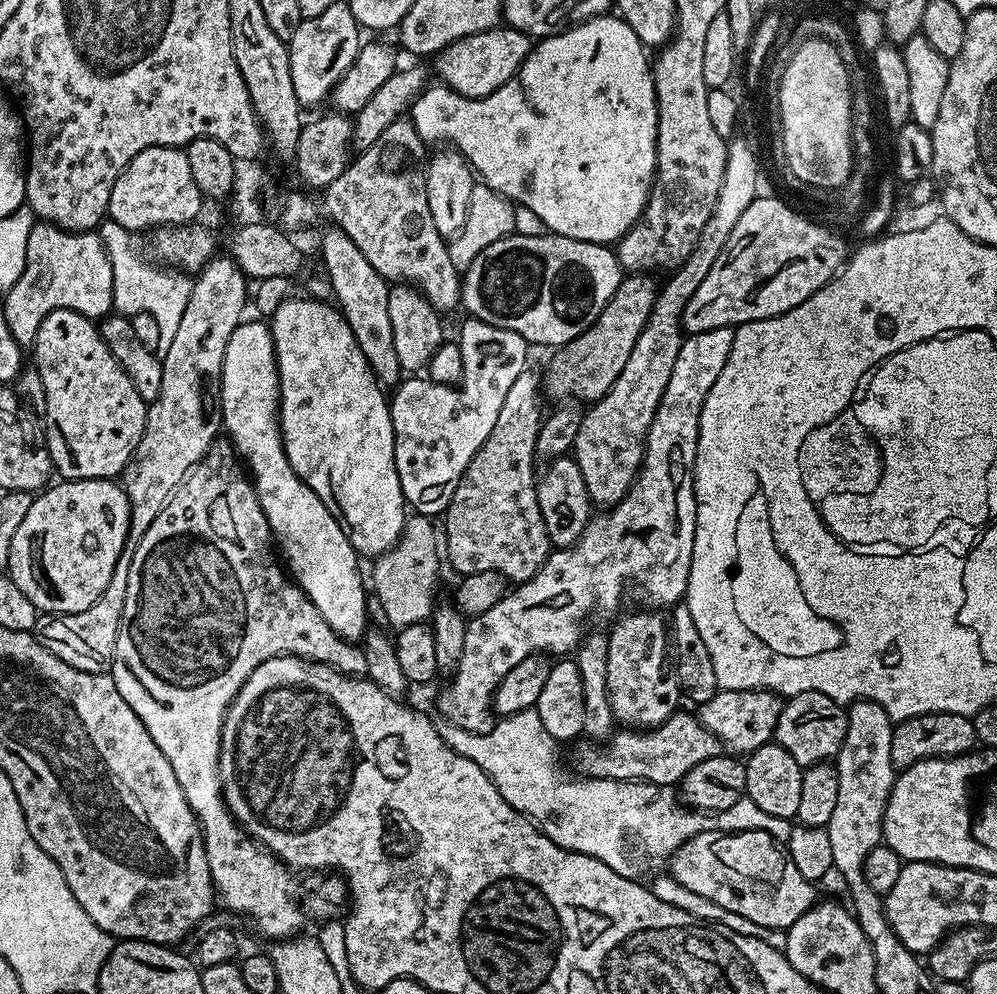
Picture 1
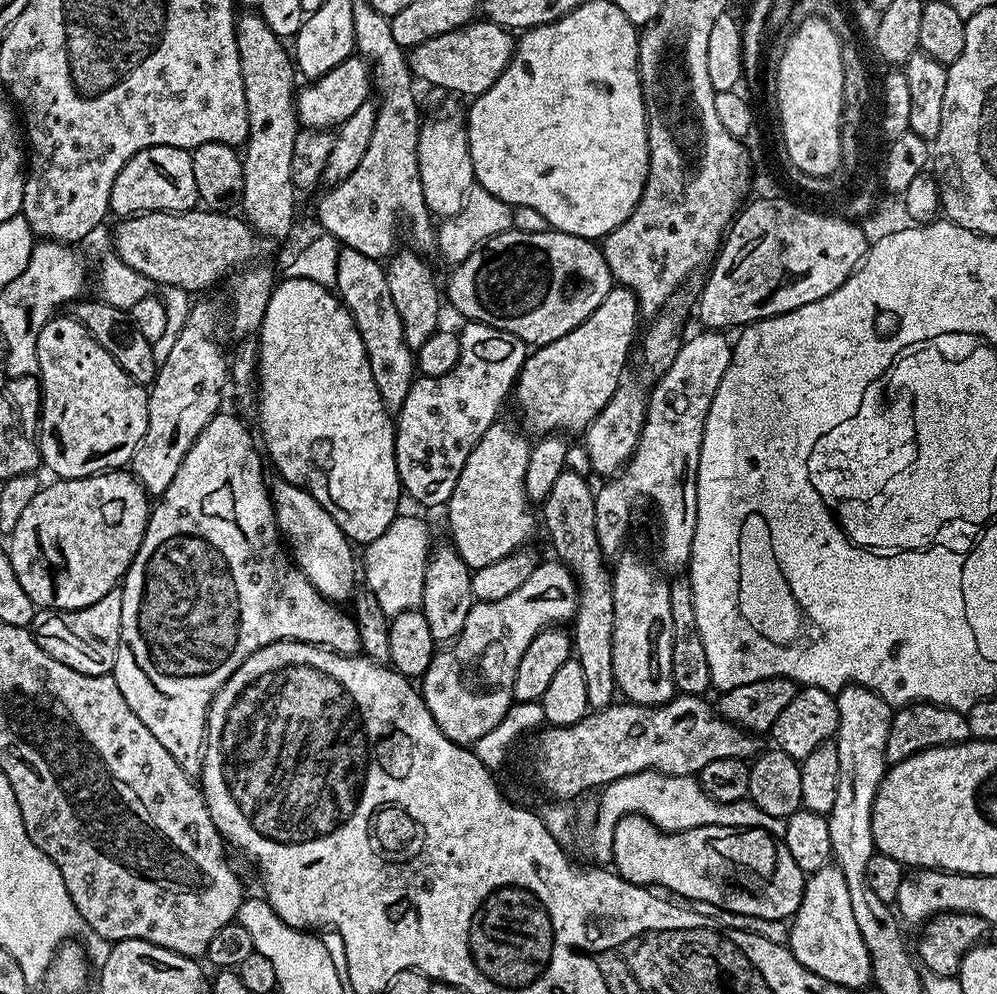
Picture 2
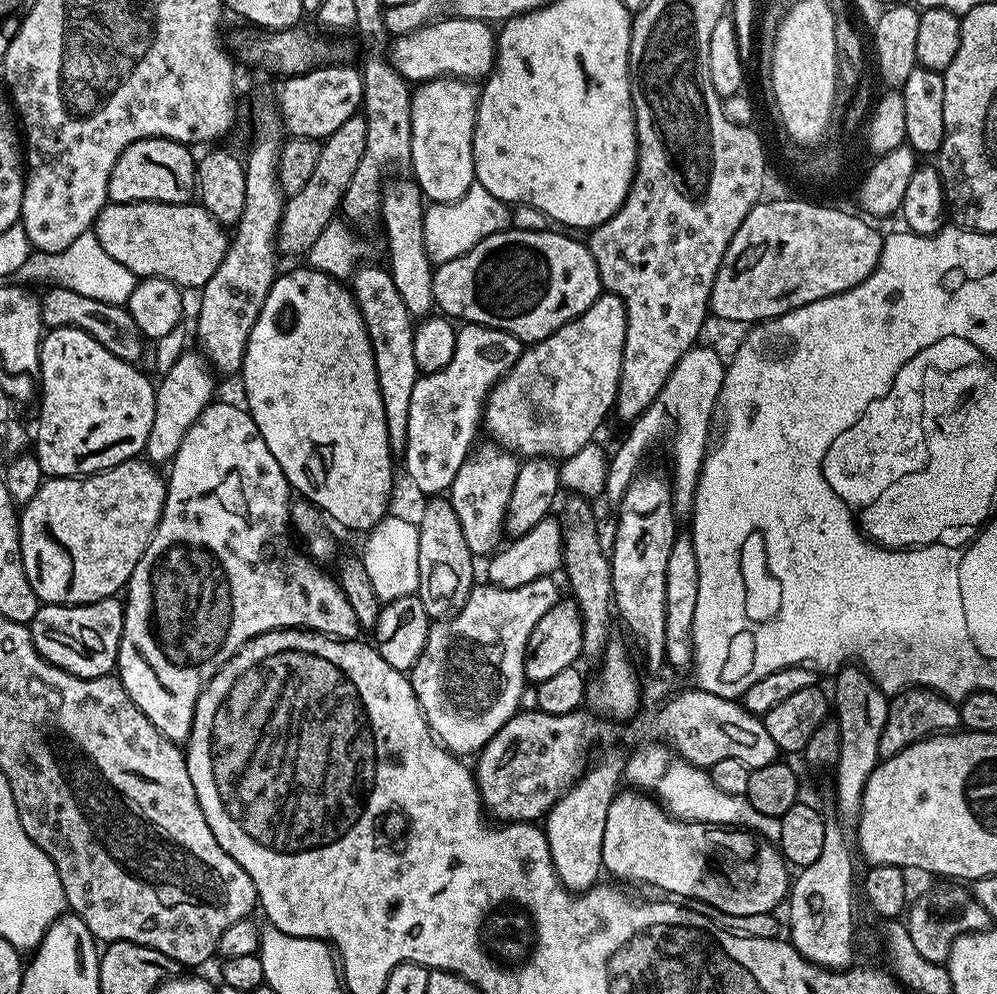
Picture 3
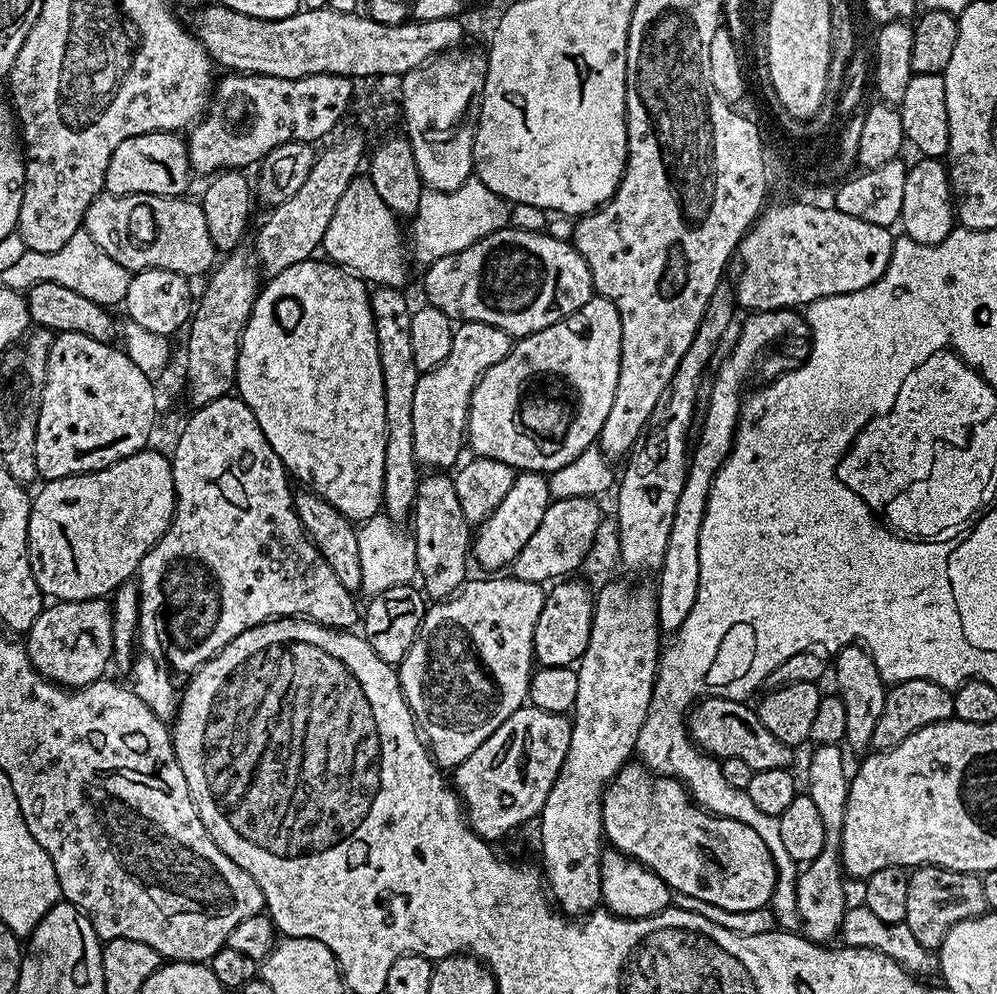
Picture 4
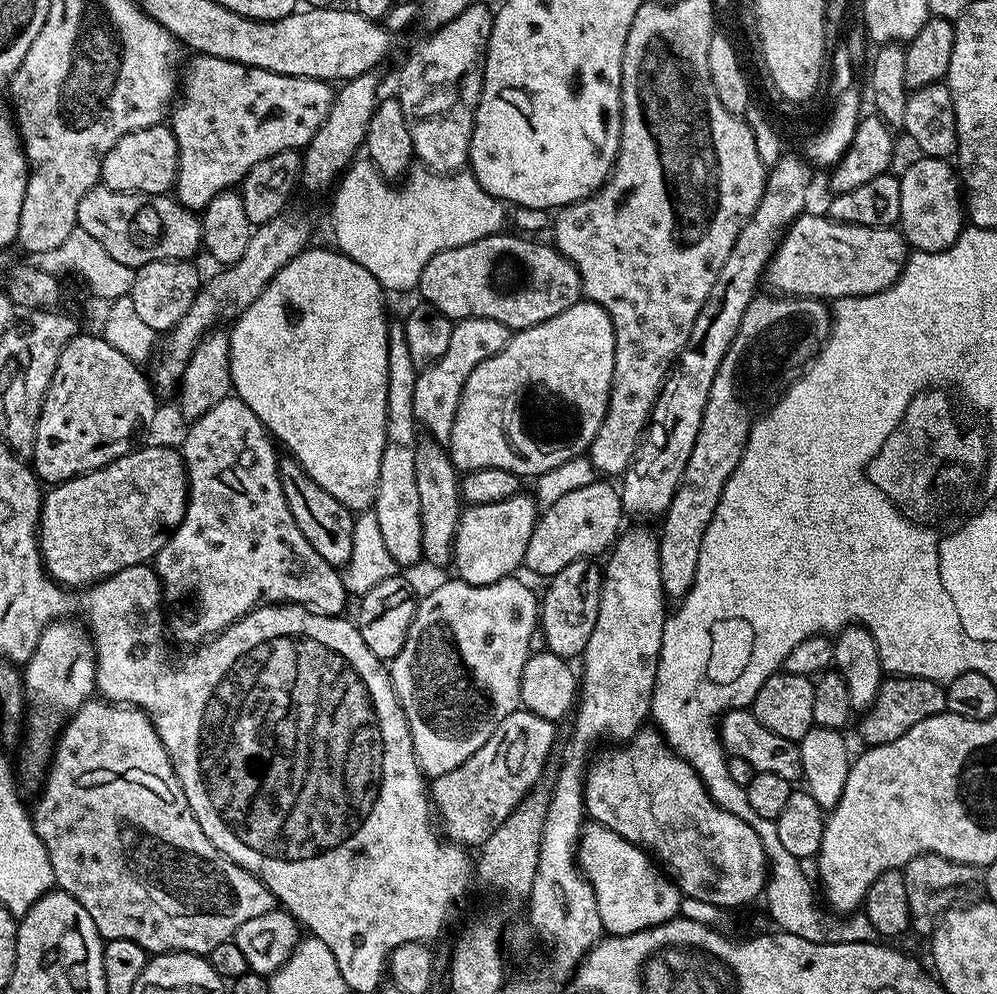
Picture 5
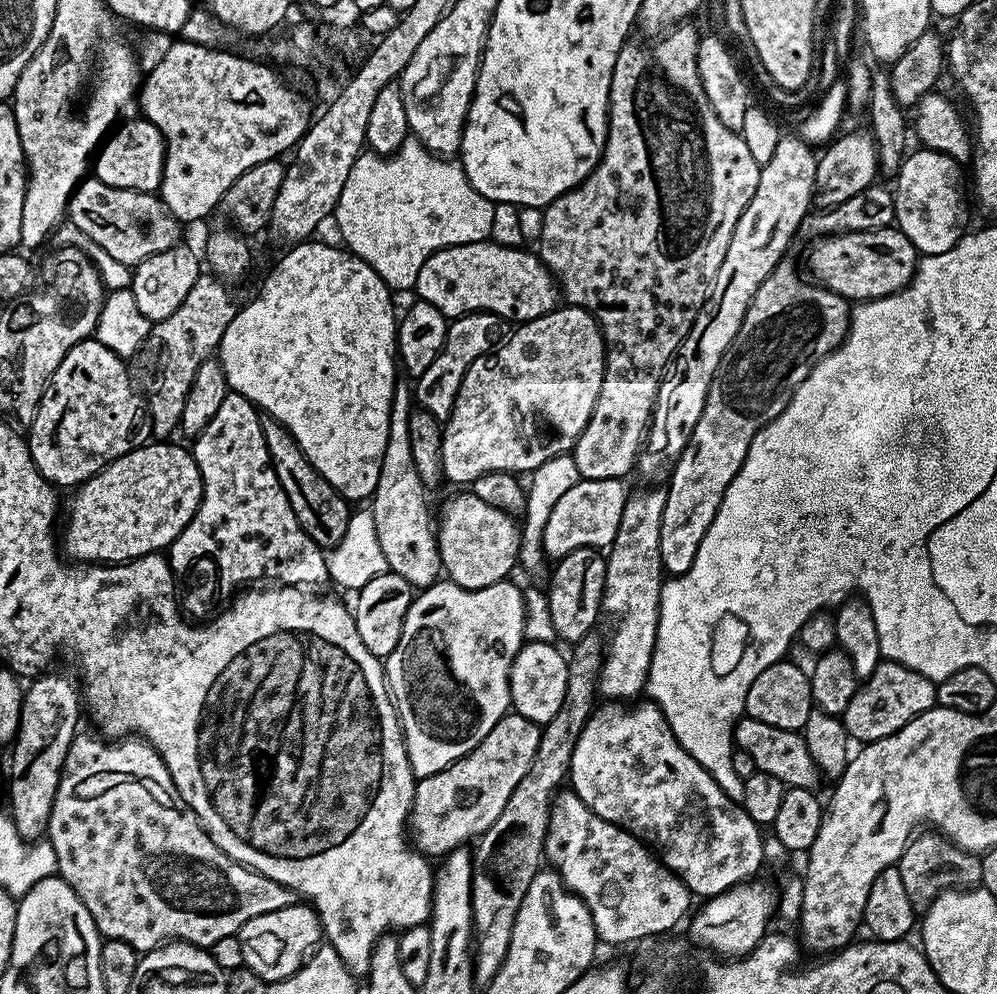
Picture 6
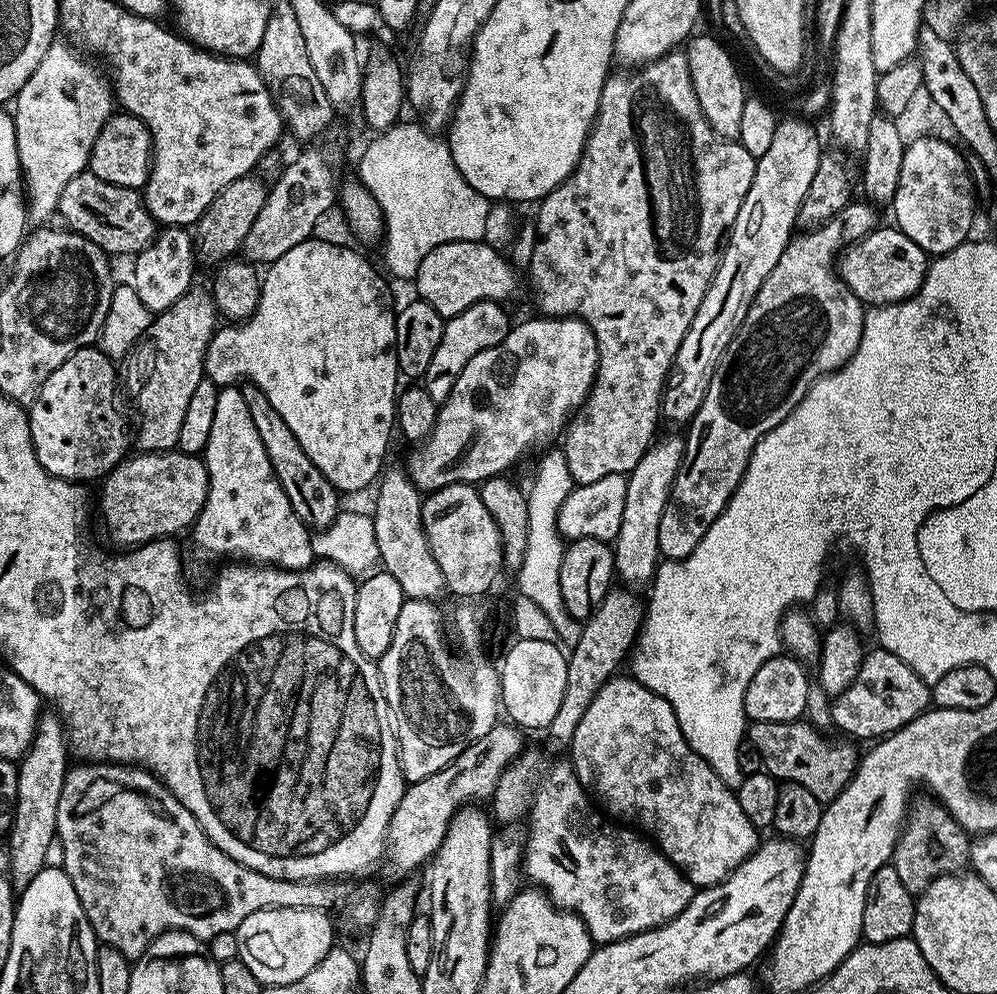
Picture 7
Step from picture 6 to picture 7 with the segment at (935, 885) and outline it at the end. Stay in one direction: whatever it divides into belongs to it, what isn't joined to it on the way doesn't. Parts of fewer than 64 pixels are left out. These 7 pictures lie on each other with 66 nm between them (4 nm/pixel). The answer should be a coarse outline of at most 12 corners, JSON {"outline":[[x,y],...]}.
{"outline":[[913,799],[892,868],[925,892],[963,873],[973,841],[939,800]]}

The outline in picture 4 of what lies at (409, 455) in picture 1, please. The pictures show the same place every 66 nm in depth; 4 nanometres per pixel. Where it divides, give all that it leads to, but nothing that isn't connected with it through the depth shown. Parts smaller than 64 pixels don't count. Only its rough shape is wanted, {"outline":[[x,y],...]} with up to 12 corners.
{"outline":[[457,323],[414,389],[414,458],[452,470],[482,374],[510,354],[498,326]]}

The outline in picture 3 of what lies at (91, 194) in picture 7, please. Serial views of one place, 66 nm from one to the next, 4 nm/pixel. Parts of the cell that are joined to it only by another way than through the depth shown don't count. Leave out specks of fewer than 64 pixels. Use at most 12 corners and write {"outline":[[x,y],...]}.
{"outline":[[199,202],[107,203],[94,231],[138,278],[210,282],[230,236]]}

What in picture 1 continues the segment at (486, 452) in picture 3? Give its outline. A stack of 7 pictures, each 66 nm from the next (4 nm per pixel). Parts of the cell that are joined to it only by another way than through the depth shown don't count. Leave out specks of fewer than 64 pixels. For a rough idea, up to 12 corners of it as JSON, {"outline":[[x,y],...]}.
{"outline":[[539,371],[518,374],[443,513],[461,577],[530,579]]}

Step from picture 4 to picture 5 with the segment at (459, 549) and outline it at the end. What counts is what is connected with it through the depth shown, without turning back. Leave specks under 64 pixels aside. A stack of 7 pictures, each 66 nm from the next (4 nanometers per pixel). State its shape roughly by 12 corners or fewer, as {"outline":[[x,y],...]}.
{"outline":[[417,439],[424,560],[452,564],[461,477],[447,447]]}

